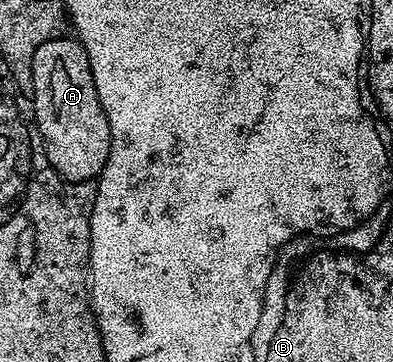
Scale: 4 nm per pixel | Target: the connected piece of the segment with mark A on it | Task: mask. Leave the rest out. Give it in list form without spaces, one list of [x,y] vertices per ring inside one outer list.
[[[72,36],[56,37],[39,51],[35,51],[33,60],[33,118],[41,132],[41,139],[45,143],[47,159],[57,170],[57,173],[66,183],[79,181],[93,181],[100,174],[102,167],[109,158],[111,147],[111,131],[107,123],[107,115],[99,103],[99,95],[95,91],[95,79],[91,75],[91,63],[87,59],[87,51],[80,41]]]

